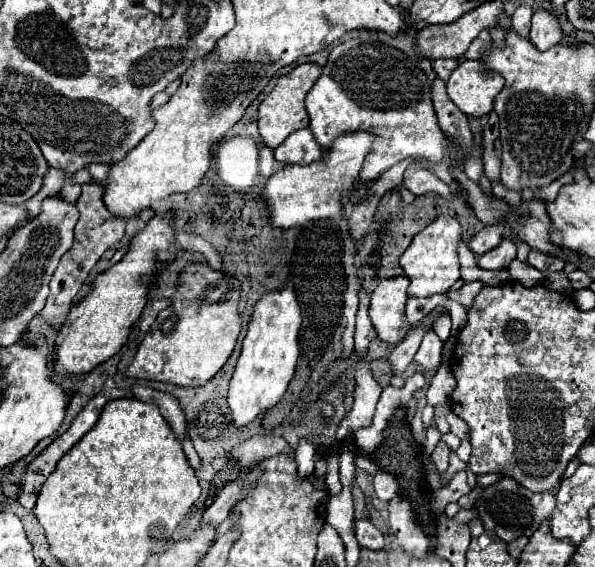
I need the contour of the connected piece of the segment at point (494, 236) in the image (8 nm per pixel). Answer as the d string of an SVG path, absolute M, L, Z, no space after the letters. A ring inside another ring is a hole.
M502 225L484 227L482 231L478 231L478 233L470 239L470 243L468 243L470 251L472 251L474 255L484 255L486 251L494 249L494 247L502 241L502 231L504 231Z

